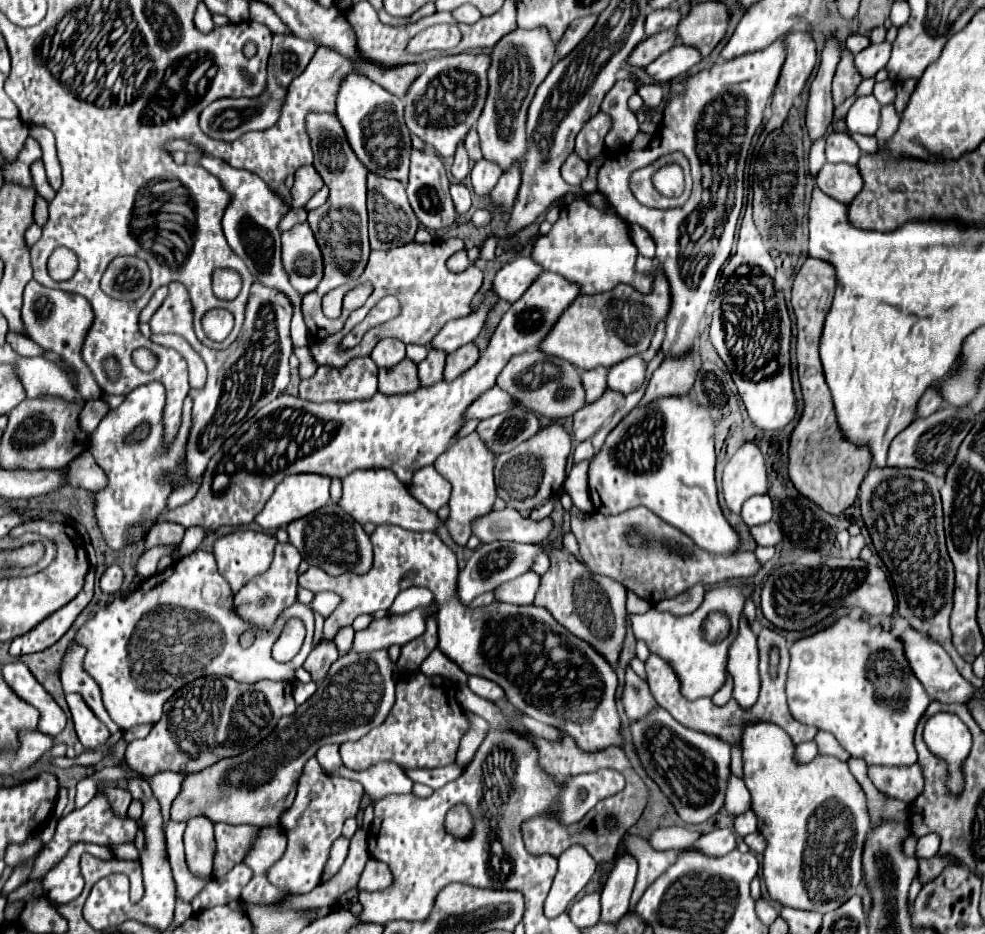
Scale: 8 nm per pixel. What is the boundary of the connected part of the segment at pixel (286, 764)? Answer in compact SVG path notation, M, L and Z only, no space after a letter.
M377 650L369 654L345 654L341 656L327 672L325 680L319 684L317 692L297 708L293 716L279 720L273 734L269 734L261 744L251 750L245 750L239 756L223 758L211 768L205 768L197 774L189 774L183 782L181 794L173 800L171 820L187 822L193 816L207 816L213 822L227 824L253 824L253 826L279 826L279 818L287 806L295 800L297 780L305 762L325 744L343 744L349 740L363 738L369 730L381 726L389 716L395 704L395 682L399 678L395 662L387 656L387 650Z

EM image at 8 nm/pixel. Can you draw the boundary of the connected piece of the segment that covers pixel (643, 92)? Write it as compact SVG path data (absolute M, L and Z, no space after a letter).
M643 84L643 86L639 86L637 94L643 98L647 108L655 108L663 100L663 86L661 84Z

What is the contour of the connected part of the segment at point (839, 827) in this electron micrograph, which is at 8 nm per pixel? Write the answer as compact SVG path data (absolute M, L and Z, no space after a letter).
M769 722L755 724L753 730L745 730L743 734L743 780L747 780L745 784L751 792L753 810L759 818L759 832L767 840L763 880L769 896L781 906L825 914L837 910L847 898L857 894L863 880L861 852L871 824L867 798L849 772L847 762L833 756L815 756L811 764L797 764L793 760L793 750L791 738L779 726Z

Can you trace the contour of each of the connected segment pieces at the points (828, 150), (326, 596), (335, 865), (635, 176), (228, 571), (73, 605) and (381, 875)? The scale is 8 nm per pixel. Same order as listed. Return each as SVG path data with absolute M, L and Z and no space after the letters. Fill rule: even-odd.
M833 132L827 138L827 146L825 146L825 156L827 162L847 162L847 164L857 164L859 160L859 146L855 144L855 140L847 134L847 132Z
M319 592L319 594L315 594L313 604L311 604L311 608L315 612L319 612L323 618L331 616L333 610L335 610L335 606L339 606L339 594L331 594L331 592Z
M340 836L331 847L330 858L327 861L327 868L325 868L325 874L323 874L323 882L329 880L331 876L337 874L342 864L344 863L348 850L350 840L344 836Z
M675 152L675 154L667 154L659 160L655 160L651 166L645 166L645 168L639 168L631 174L629 178L629 186L631 186L631 192L635 194L635 198L645 204L645 206L651 206L651 208L677 208L677 206L683 206L691 194L691 174L689 174L689 162L683 154ZM669 162L677 162L681 164L683 172L685 172L685 192L679 196L679 198L665 198L661 196L653 184L651 184L651 174L661 168L663 164L669 164Z
M235 530L235 532L225 534L225 536L215 540L213 556L217 560L219 574L229 582L233 592L237 592L253 576L263 574L271 566L275 544L277 544L277 538L273 538L273 536L265 534L265 532L255 532L255 530Z
M87 576L85 588L67 606L63 606L63 610L57 610L55 614L51 614L51 618L45 618L41 626L35 626L35 630L29 630L27 634L11 642L11 648L9 648L11 656L41 652L51 644L55 644L75 622L79 612L91 602L91 598L93 598L93 576Z
M373 858L367 860L367 866L361 874L361 880L359 880L359 890L383 890L385 886L385 870L389 870L383 862L375 862Z

